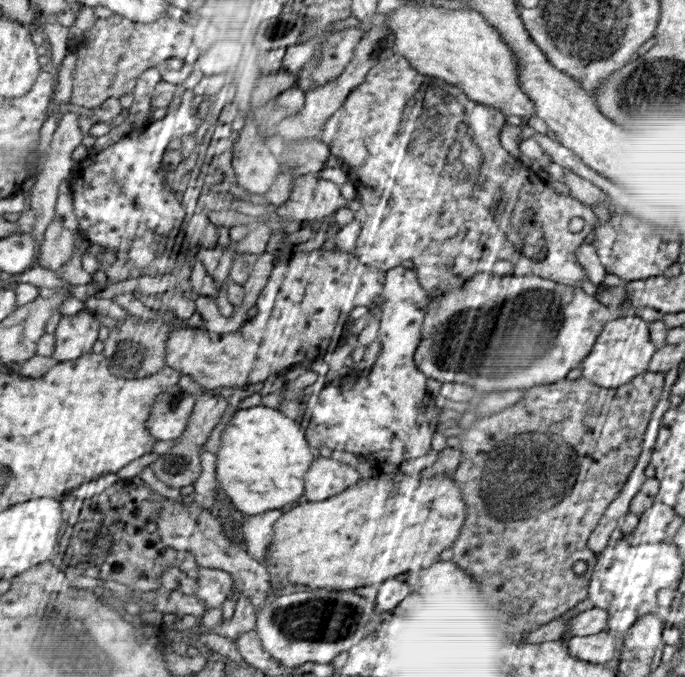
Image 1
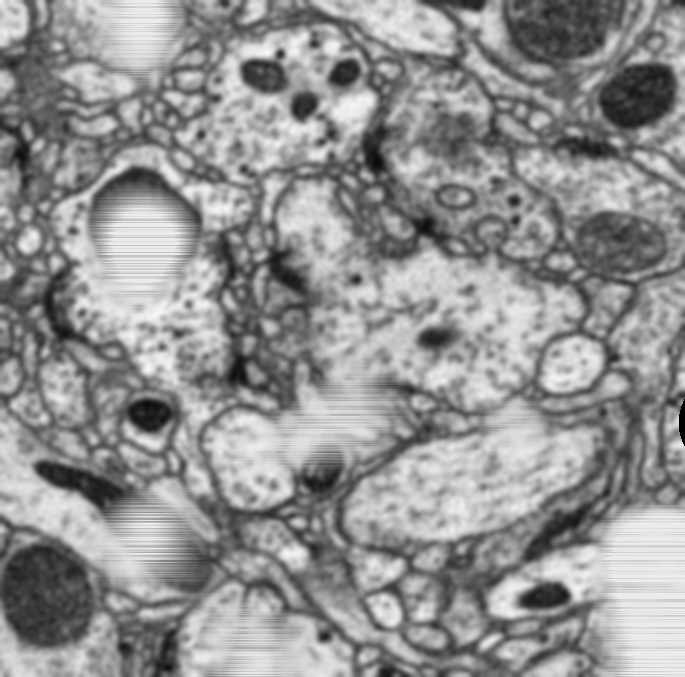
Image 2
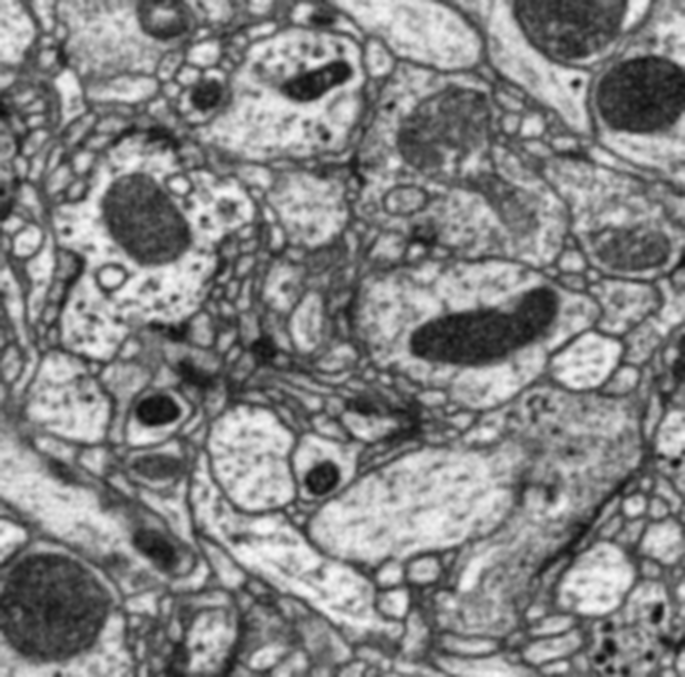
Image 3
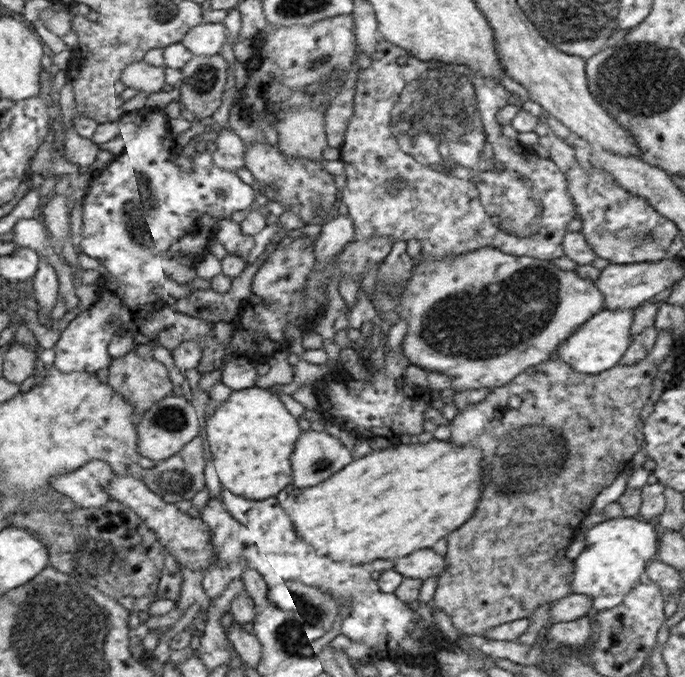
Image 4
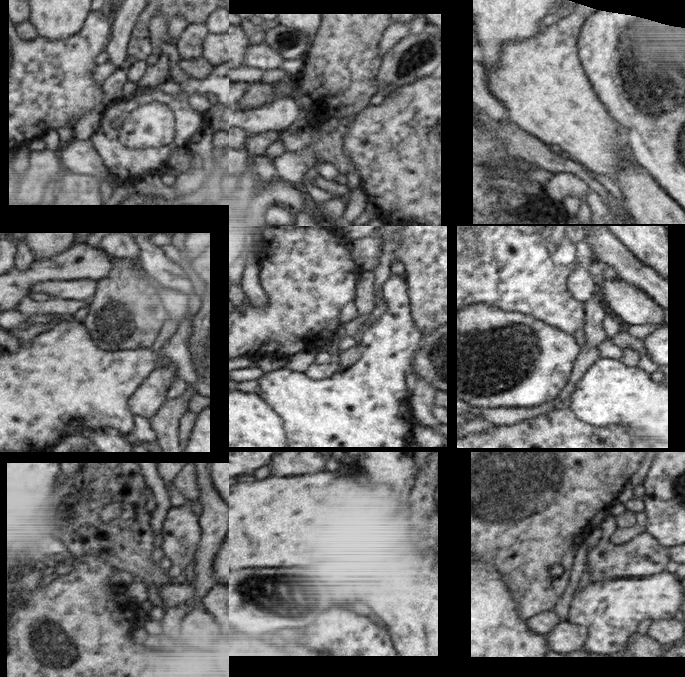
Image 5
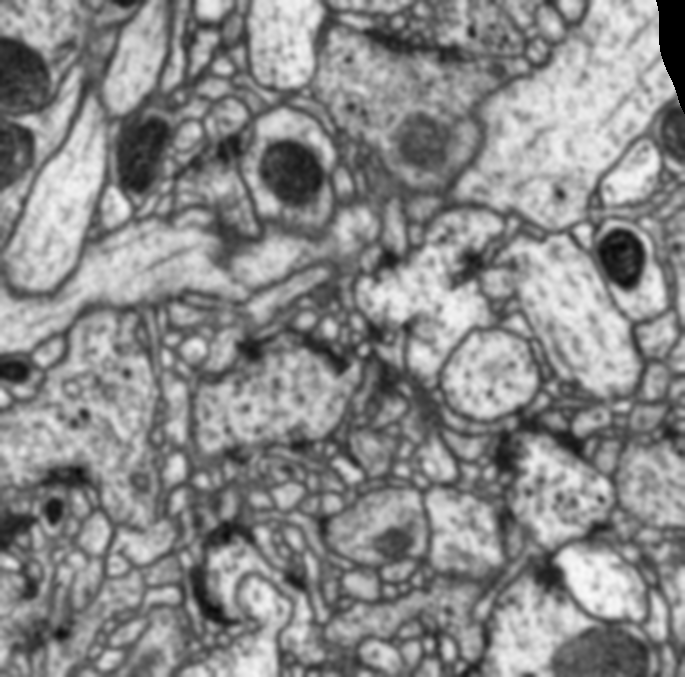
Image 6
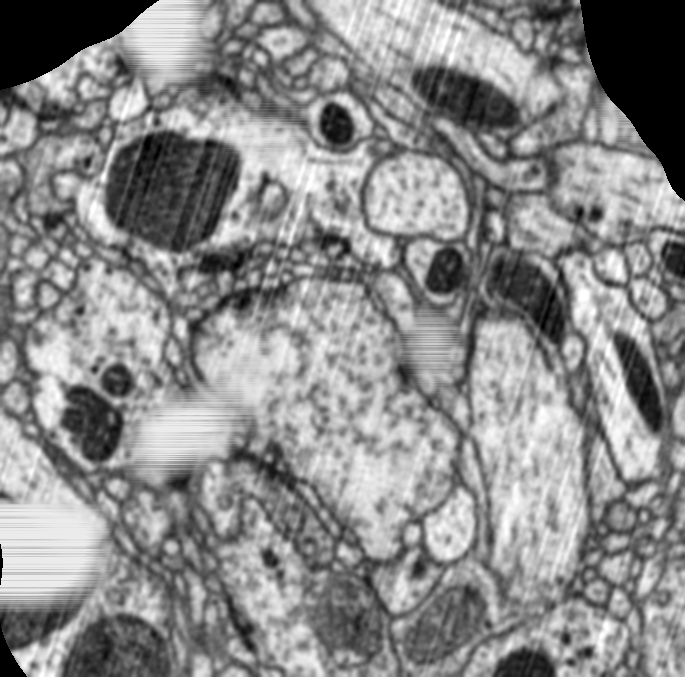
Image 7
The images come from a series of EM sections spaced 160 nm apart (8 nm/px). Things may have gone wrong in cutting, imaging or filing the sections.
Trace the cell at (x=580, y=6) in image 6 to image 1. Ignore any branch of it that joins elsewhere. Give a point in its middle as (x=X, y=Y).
(x=599, y=648)

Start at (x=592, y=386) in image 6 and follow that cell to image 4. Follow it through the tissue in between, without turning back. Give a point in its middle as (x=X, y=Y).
(x=397, y=500)

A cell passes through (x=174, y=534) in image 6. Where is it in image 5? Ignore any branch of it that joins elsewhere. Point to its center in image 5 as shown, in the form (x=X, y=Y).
(x=221, y=49)

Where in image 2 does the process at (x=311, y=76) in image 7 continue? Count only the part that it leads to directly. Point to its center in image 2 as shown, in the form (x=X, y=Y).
(x=109, y=398)

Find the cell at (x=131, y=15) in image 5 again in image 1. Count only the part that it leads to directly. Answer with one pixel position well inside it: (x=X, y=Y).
(x=58, y=167)

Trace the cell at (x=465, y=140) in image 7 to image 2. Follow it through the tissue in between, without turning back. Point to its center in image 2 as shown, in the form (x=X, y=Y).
(x=263, y=606)

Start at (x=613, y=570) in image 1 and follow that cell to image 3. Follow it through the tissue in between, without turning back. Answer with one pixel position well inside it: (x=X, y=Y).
(x=596, y=581)

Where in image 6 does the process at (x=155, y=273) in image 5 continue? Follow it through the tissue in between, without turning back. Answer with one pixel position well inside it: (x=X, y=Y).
(x=352, y=472)

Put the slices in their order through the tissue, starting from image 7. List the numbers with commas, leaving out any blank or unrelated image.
7, 2, 3, 4, 1, 5, 6

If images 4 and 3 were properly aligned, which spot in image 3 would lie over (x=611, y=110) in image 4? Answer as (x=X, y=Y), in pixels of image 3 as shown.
(x=616, y=125)

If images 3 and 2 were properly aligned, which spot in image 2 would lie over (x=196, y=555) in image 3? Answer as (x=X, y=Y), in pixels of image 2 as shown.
(x=196, y=555)

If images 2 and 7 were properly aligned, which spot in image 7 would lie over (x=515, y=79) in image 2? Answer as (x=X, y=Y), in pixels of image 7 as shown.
(x=166, y=596)

